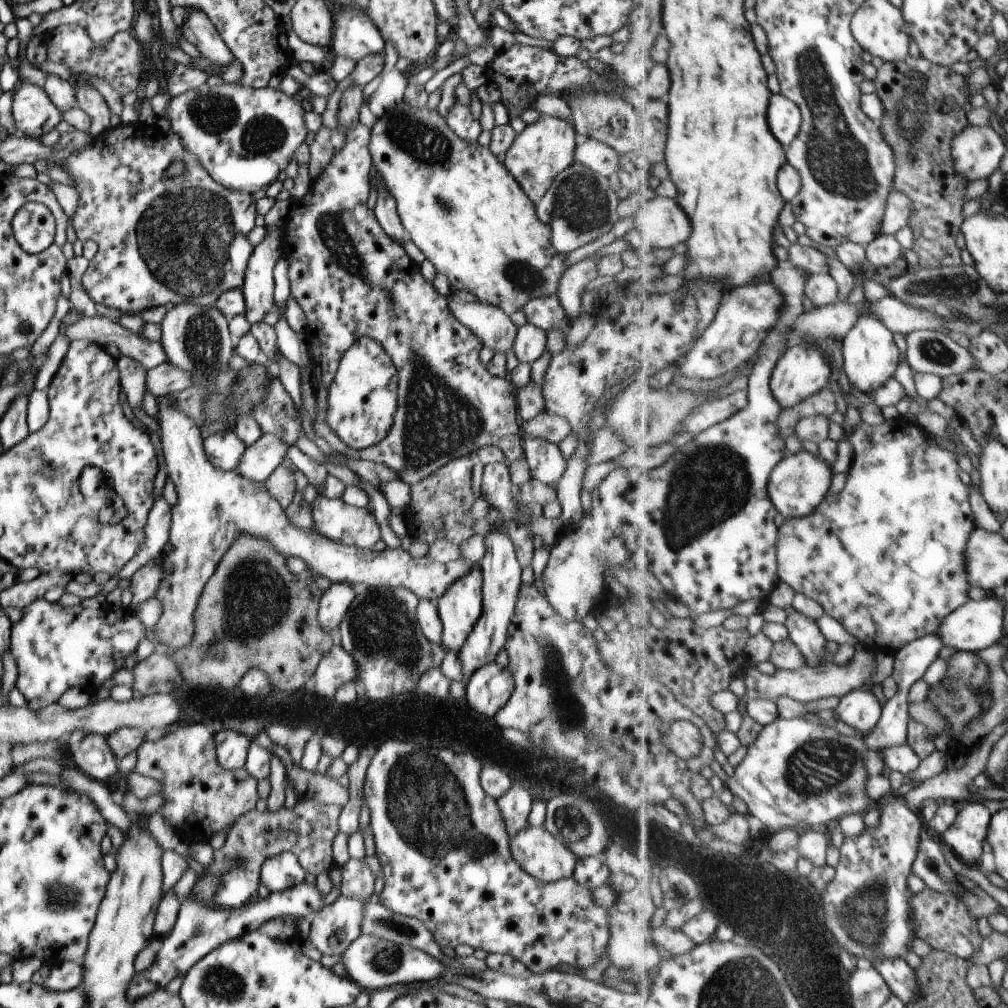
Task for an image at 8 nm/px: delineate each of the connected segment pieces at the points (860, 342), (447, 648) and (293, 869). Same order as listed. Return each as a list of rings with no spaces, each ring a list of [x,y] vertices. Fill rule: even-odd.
[[[861,314],[857,324],[847,332],[842,341],[843,367],[850,384],[861,393],[868,394],[885,386],[893,378],[899,366],[899,346],[893,338],[893,332],[875,314]]]
[[[475,563],[467,576],[453,582],[437,599],[437,618],[441,622],[440,645],[445,652],[459,654],[481,614],[481,572]]]
[[[284,851],[261,864],[259,880],[269,892],[283,892],[304,882],[305,873],[298,864],[298,858]]]

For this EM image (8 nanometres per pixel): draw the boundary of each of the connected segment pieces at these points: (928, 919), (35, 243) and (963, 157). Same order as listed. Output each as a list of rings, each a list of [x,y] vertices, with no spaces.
[[[925,886],[924,890],[912,899],[914,921],[918,926],[916,936],[938,951],[947,951],[955,956],[970,960],[982,950],[984,942],[977,919],[970,913],[962,897],[946,895]]]
[[[28,201],[18,209],[10,226],[19,247],[35,255],[51,245],[54,237],[52,216],[41,203]]]
[[[969,125],[955,136],[953,149],[957,172],[965,180],[974,182],[988,179],[1001,166],[1007,144],[993,126]]]

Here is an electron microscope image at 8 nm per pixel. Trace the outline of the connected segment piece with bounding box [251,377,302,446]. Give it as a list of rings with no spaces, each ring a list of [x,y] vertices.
[[[277,377],[269,380],[267,392],[263,400],[253,408],[251,416],[262,435],[273,434],[289,446],[294,445],[295,440],[301,436],[298,407],[291,401]]]

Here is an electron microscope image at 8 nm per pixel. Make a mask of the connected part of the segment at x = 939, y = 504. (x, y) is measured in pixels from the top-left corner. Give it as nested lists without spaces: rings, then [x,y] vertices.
[[[898,416],[893,420],[884,420],[873,426],[860,421],[850,432],[844,432],[841,440],[853,446],[853,458],[847,473],[847,482],[843,490],[836,495],[827,495],[826,499],[811,513],[801,518],[785,520],[780,526],[778,545],[778,576],[795,592],[815,600],[828,615],[836,618],[857,638],[859,645],[873,652],[891,651],[896,656],[906,644],[924,636],[938,632],[943,621],[952,613],[970,602],[969,588],[972,584],[968,579],[968,560],[966,548],[970,542],[971,533],[976,529],[974,508],[970,501],[970,486],[963,484],[959,478],[959,462],[956,453],[951,449],[943,450],[930,439],[930,433],[917,422],[906,416]]]

